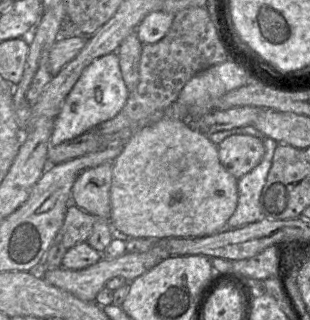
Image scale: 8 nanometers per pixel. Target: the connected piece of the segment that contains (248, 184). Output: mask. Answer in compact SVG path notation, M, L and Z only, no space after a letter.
M246 125L205 135L211 142L219 145L225 138L234 134L248 134L259 138L265 146L265 154L260 164L238 179L238 203L236 210L226 223L226 229L235 229L262 219L260 195L278 144L274 139L257 130L254 125Z

